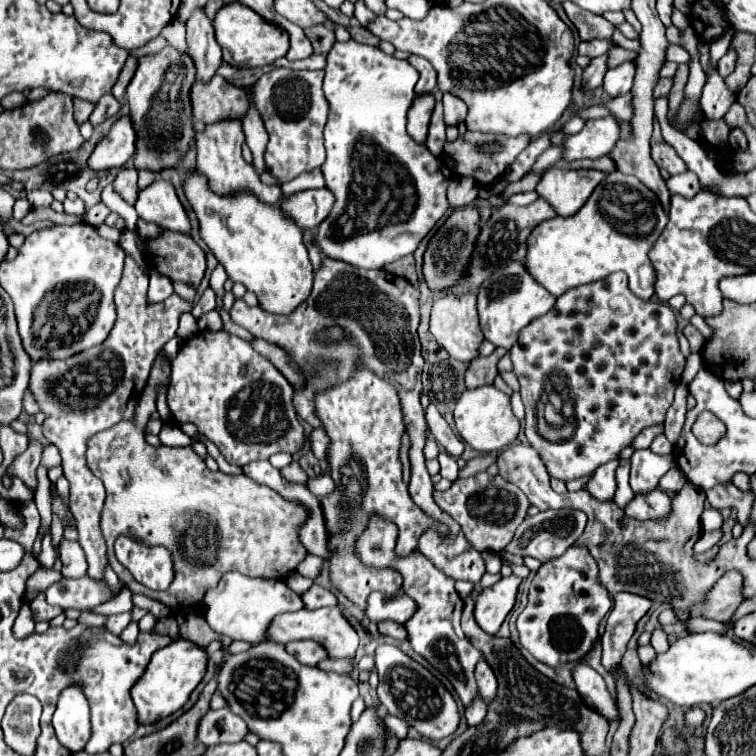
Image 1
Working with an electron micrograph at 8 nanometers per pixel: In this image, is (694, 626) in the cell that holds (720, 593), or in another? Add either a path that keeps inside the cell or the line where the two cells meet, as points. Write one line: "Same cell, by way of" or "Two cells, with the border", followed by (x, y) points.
Two cells, with the border (690, 617), (705, 617), (716, 622), (720, 622), (722, 623), (722, 625), (729, 626)

